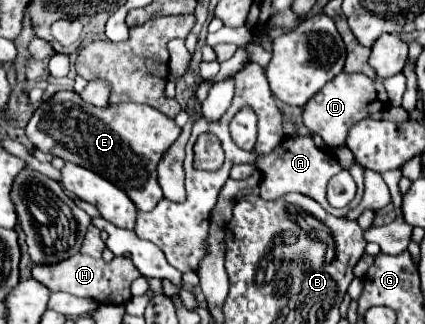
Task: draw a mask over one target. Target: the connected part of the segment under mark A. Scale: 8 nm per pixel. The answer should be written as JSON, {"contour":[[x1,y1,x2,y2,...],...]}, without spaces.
{"contour":[[299,134,289,136,289,138,285,136,285,140,279,142,279,144,275,146,275,150,271,150,269,154,261,154,261,156,259,156,259,162,255,162,255,166,257,166,257,170,259,170,261,176,263,176,261,182,259,182,259,196,261,196,263,200,275,200,275,198,281,198,281,196,289,194,289,192,301,192,301,194,305,194,305,196,317,200,329,214,333,214,333,216,345,216,349,210,353,210,353,208,361,202,361,196,363,196,363,168,361,168,359,164,355,164,355,166,351,168,351,176,353,176,353,180,355,180,355,184,357,184,357,196,355,196,355,200,353,200,349,206,339,208,339,210,333,208,333,206,327,202,327,198,325,198,327,182,329,182,335,174,341,172,341,166,339,166,339,162,335,160,333,154,329,154,327,150,319,150,319,148,313,144,313,138,311,138,311,136,299,136]]}

